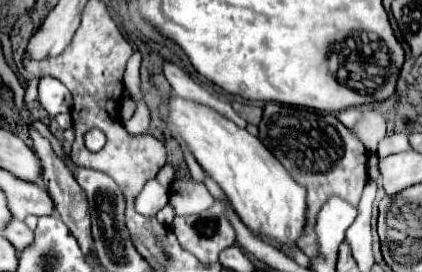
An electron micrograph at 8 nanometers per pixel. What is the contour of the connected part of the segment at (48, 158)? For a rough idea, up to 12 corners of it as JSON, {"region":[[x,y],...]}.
{"region":[[33,126],[29,136],[59,218],[91,254],[89,204],[63,160]]}

